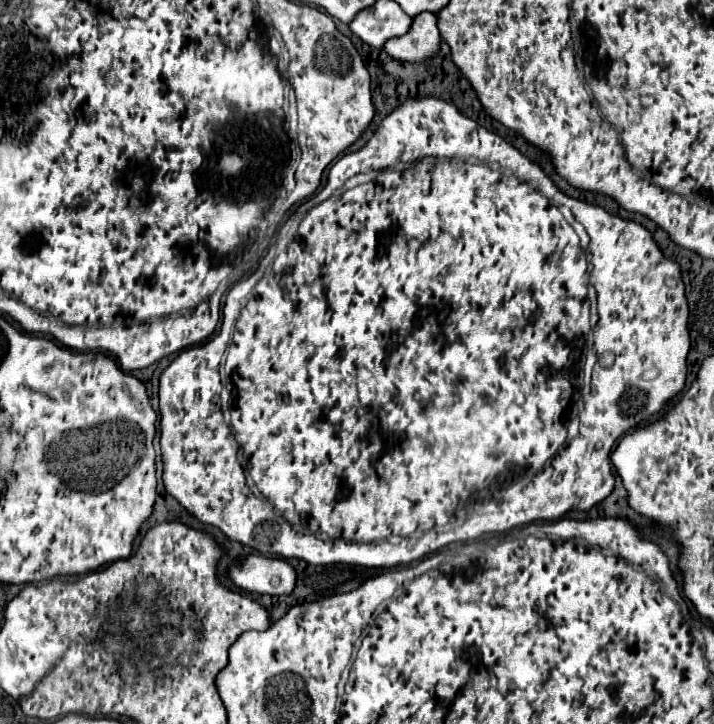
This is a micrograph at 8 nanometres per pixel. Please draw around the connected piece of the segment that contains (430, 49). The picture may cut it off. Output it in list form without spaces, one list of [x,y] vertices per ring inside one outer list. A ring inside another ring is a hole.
[[[422,12],[412,20],[414,24],[410,26],[410,32],[406,32],[406,36],[386,42],[384,52],[398,60],[422,62],[438,52],[440,32],[436,28],[436,18],[432,12]]]

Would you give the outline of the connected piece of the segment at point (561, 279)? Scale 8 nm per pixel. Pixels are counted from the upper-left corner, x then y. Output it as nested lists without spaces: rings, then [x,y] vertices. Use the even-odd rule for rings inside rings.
[[[420,98],[420,100],[406,100],[406,102],[404,102],[404,104],[402,104],[402,106],[398,106],[398,110],[394,110],[394,112],[392,112],[392,114],[388,114],[388,116],[386,116],[386,118],[384,118],[384,120],[382,120],[382,124],[380,124],[380,126],[378,126],[378,130],[376,130],[376,132],[374,132],[374,136],[372,136],[372,138],[370,138],[370,140],[368,140],[368,142],[366,142],[366,144],[364,144],[364,146],[362,146],[362,148],[360,148],[360,150],[356,150],[356,152],[350,152],[350,154],[346,154],[346,156],[342,156],[342,158],[340,158],[340,160],[338,160],[338,162],[336,162],[336,164],[334,164],[334,166],[332,166],[332,168],[330,168],[330,174],[328,174],[328,182],[326,182],[326,186],[324,186],[324,188],[323,188],[323,189],[322,189],[322,190],[321,190],[321,191],[320,191],[320,192],[319,192],[319,193],[317,193],[317,194],[316,194],[316,195],[314,195],[314,196],[312,196],[312,197],[311,197],[311,198],[309,198],[309,199],[308,199],[308,201],[306,201],[306,202],[305,202],[305,203],[304,203],[304,204],[301,204],[301,205],[300,205],[300,206],[299,206],[299,207],[298,207],[298,209],[297,209],[297,211],[296,211],[296,213],[295,213],[295,220],[297,220],[297,219],[299,219],[299,218],[300,218],[300,217],[302,217],[302,220],[300,220],[300,222],[298,222],[298,226],[294,226],[294,228],[292,228],[292,238],[286,238],[286,240],[284,240],[284,239],[283,239],[283,238],[284,238],[284,237],[289,237],[289,236],[286,236],[286,235],[287,235],[287,234],[286,234],[286,233],[288,233],[288,230],[287,230],[287,225],[288,225],[288,226],[289,226],[289,225],[290,225],[290,219],[289,219],[289,220],[288,220],[288,221],[287,221],[287,222],[286,222],[286,223],[285,223],[285,224],[283,224],[283,225],[282,225],[282,226],[281,226],[281,227],[280,227],[280,229],[279,229],[279,230],[278,230],[278,233],[277,233],[277,239],[276,239],[276,242],[275,242],[275,243],[273,243],[273,244],[272,244],[272,245],[271,245],[271,246],[270,246],[270,247],[269,247],[269,249],[268,249],[268,252],[267,252],[267,254],[266,254],[266,255],[265,255],[265,256],[264,256],[264,257],[263,257],[263,259],[262,259],[262,260],[261,260],[261,261],[260,261],[260,264],[259,264],[259,266],[258,266],[258,268],[257,268],[257,270],[256,270],[256,271],[255,271],[255,272],[254,272],[254,273],[252,273],[252,274],[251,274],[251,275],[250,275],[250,276],[249,276],[249,277],[247,277],[247,278],[245,278],[245,279],[243,279],[243,280],[241,280],[241,281],[240,281],[240,282],[238,282],[238,283],[237,283],[237,284],[235,284],[235,285],[234,285],[234,286],[233,286],[233,287],[232,287],[232,288],[231,288],[231,289],[230,289],[230,290],[229,290],[229,291],[228,291],[228,292],[227,292],[227,295],[226,295],[226,300],[225,300],[225,305],[224,305],[224,307],[223,307],[223,310],[222,310],[222,315],[223,315],[223,321],[222,321],[222,326],[221,326],[221,328],[220,328],[220,334],[218,334],[218,336],[215,336],[215,337],[213,337],[213,338],[210,338],[210,340],[208,340],[208,341],[207,341],[207,342],[206,342],[206,344],[202,344],[202,346],[192,346],[192,348],[188,348],[188,350],[184,350],[184,352],[180,352],[180,354],[178,354],[178,358],[176,358],[176,364],[178,364],[178,366],[174,366],[174,364],[170,364],[170,366],[168,366],[168,368],[166,368],[166,370],[164,370],[164,372],[162,372],[162,374],[160,374],[160,416],[162,416],[162,420],[160,420],[160,434],[162,434],[162,436],[160,436],[160,446],[162,446],[162,460],[164,460],[164,476],[162,476],[162,480],[164,480],[164,486],[166,486],[166,492],[168,492],[168,494],[172,494],[172,496],[174,496],[174,498],[176,498],[176,500],[178,500],[178,502],[180,502],[180,504],[182,504],[182,506],[184,506],[184,508],[186,508],[186,510],[188,510],[188,512],[190,512],[190,514],[192,514],[192,516],[194,516],[194,518],[198,518],[198,520],[200,520],[200,522],[204,522],[204,524],[212,524],[212,526],[216,526],[216,528],[220,528],[220,530],[222,530],[222,532],[224,532],[224,534],[226,534],[226,536],[228,536],[228,538],[230,538],[230,540],[238,540],[238,542],[240,542],[240,544],[246,544],[246,546],[250,546],[250,548],[254,548],[254,550],[258,550],[258,552],[260,552],[260,554],[280,554],[280,556],[284,556],[284,558],[300,558],[300,560],[306,560],[306,562],[310,562],[310,564],[332,564],[332,562],[340,562],[340,564],[358,564],[358,566],[374,566],[374,568],[380,568],[380,566],[382,566],[382,568],[394,568],[394,566],[398,566],[398,564],[408,564],[408,562],[412,562],[412,560],[418,560],[418,558],[424,558],[424,556],[426,556],[426,554],[430,554],[430,553],[433,553],[433,552],[437,552],[437,551],[438,551],[438,549],[441,549],[441,548],[442,548],[442,547],[446,547],[446,546],[448,546],[448,545],[449,545],[449,544],[450,544],[450,543],[453,543],[453,542],[472,542],[472,541],[476,541],[476,540],[477,540],[477,539],[478,539],[478,536],[480,536],[480,534],[484,534],[484,532],[495,532],[495,533],[505,533],[505,532],[508,532],[508,530],[510,530],[510,528],[516,528],[516,526],[522,526],[522,524],[528,524],[528,522],[534,522],[534,520],[558,520],[558,518],[560,518],[560,516],[564,516],[564,514],[566,514],[566,512],[570,512],[570,510],[590,510],[590,508],[592,508],[592,506],[594,506],[594,504],[598,504],[598,502],[602,502],[602,500],[604,500],[604,498],[606,498],[606,496],[608,496],[608,494],[610,494],[610,492],[612,492],[612,490],[614,490],[614,476],[612,476],[612,468],[610,468],[610,452],[612,452],[612,446],[614,446],[614,442],[616,442],[616,440],[618,440],[618,438],[620,438],[620,436],[624,436],[624,434],[626,434],[626,432],[628,432],[628,430],[632,430],[632,428],[636,428],[636,426],[638,426],[638,424],[640,424],[640,422],[644,422],[644,420],[648,420],[648,418],[650,418],[650,416],[654,416],[654,414],[656,414],[656,412],[660,412],[660,410],[662,410],[662,408],[664,408],[664,406],[666,406],[666,402],[668,402],[668,400],[670,400],[670,398],[674,398],[674,396],[678,396],[678,394],[680,394],[680,392],[682,392],[682,388],[684,388],[684,384],[686,384],[686,354],[688,354],[688,348],[690,348],[690,336],[688,336],[688,302],[686,302],[686,296],[684,296],[684,284],[682,284],[682,278],[680,278],[680,266],[678,266],[678,264],[676,264],[676,262],[672,262],[672,260],[666,260],[666,258],[664,258],[664,256],[662,256],[662,252],[660,252],[660,248],[658,248],[658,246],[656,246],[656,242],[654,242],[654,240],[652,240],[652,236],[650,236],[650,232],[648,232],[648,230],[646,230],[646,228],[642,228],[642,226],[640,226],[640,224],[636,224],[636,222],[630,222],[630,220],[622,220],[622,218],[618,218],[618,216],[612,216],[612,214],[608,214],[608,212],[606,212],[606,210],[604,210],[604,208],[600,208],[600,206],[594,206],[594,204],[586,204],[586,202],[580,202],[580,200],[574,200],[574,198],[570,198],[570,200],[566,200],[566,196],[560,196],[560,200],[562,200],[562,202],[566,202],[566,204],[570,204],[570,210],[572,210],[572,214],[574,214],[574,218],[576,218],[576,220],[578,220],[578,222],[580,222],[580,224],[582,224],[582,226],[584,226],[584,228],[586,228],[586,232],[588,232],[588,236],[590,236],[590,254],[592,254],[592,266],[594,266],[594,268],[592,268],[592,272],[590,272],[590,284],[592,284],[592,286],[594,286],[594,290],[596,290],[596,300],[598,300],[598,322],[596,322],[596,326],[594,326],[594,354],[596,354],[596,364],[594,364],[594,372],[592,372],[592,384],[591,384],[591,390],[590,390],[590,392],[589,392],[589,393],[588,393],[588,394],[586,394],[586,395],[585,395],[585,396],[583,396],[583,397],[582,397],[582,400],[583,400],[583,403],[584,403],[584,411],[582,411],[582,412],[581,412],[581,413],[580,413],[580,414],[579,414],[579,415],[578,415],[578,417],[579,417],[579,420],[580,420],[580,432],[578,432],[578,436],[576,436],[576,438],[572,438],[572,440],[570,440],[570,442],[568,442],[568,444],[566,444],[566,443],[567,443],[567,441],[568,441],[568,440],[567,440],[567,434],[568,434],[568,433],[567,433],[567,423],[566,423],[566,422],[564,422],[564,410],[566,410],[566,404],[568,404],[568,400],[570,400],[570,396],[572,396],[572,384],[570,384],[570,348],[572,348],[572,346],[570,346],[570,342],[572,342],[572,340],[574,340],[574,336],[580,336],[580,334],[586,334],[586,332],[588,332],[588,328],[590,328],[590,324],[588,324],[588,306],[586,306],[586,304],[582,304],[582,302],[584,302],[584,298],[586,298],[586,284],[588,284],[588,280],[586,280],[586,254],[584,254],[584,250],[582,250],[582,248],[580,248],[580,240],[578,240],[578,236],[576,236],[576,232],[574,232],[574,230],[572,230],[572,226],[570,226],[570,224],[568,224],[568,222],[566,222],[566,220],[564,220],[564,216],[562,216],[562,214],[560,214],[560,210],[558,210],[558,208],[556,208],[556,206],[554,206],[554,204],[552,204],[552,202],[550,202],[550,196],[546,196],[546,192],[552,192],[552,194],[554,194],[554,186],[552,186],[552,182],[550,182],[550,178],[548,178],[548,176],[546,176],[546,174],[544,174],[544,172],[542,172],[542,168],[540,168],[540,166],[538,166],[538,164],[534,164],[534,162],[532,162],[532,160],[528,160],[528,158],[526,158],[526,156],[524,156],[524,154],[520,154],[520,152],[518,152],[518,150],[516,150],[516,148],[514,148],[514,146],[512,146],[512,144],[508,144],[508,142],[504,142],[504,140],[502,140],[502,138],[500,138],[500,136],[496,136],[496,134],[492,134],[492,132],[488,132],[488,130],[486,130],[486,128],[482,128],[482,126],[480,126],[480,124],[476,124],[476,122],[474,122],[474,120],[470,120],[470,118],[466,118],[466,116],[464,116],[464,114],[460,114],[460,112],[458,112],[458,110],[456,110],[456,106],[452,106],[452,104],[448,104],[448,102],[444,102],[444,100],[438,100],[438,98]],[[574,204],[582,204],[582,208],[578,208],[578,212],[574,212]],[[332,220],[336,220],[336,222],[338,222],[338,224],[334,224],[334,228],[330,228],[330,226],[328,226],[328,224],[330,224],[330,222],[332,222]],[[218,372],[219,372],[219,374],[220,374],[220,373],[226,373],[226,376],[228,376],[228,382],[230,382],[230,384],[232,384],[232,418],[231,418],[231,423],[230,423],[230,425],[229,425],[229,424],[228,424],[228,423],[227,423],[227,422],[224,422],[224,415],[223,415],[223,416],[222,416],[222,410],[220,410],[220,406],[218,406],[218,404],[220,404],[220,390],[222,390],[222,388],[220,388],[220,384],[222,384],[222,383],[221,383],[221,380],[220,380],[220,376],[218,376]],[[239,449],[241,449],[241,451],[242,451],[242,455],[243,455],[243,457],[244,457],[244,458],[245,458],[245,459],[246,459],[246,465],[245,465],[245,466],[243,466],[243,465],[242,465],[242,464],[241,464],[241,463],[240,463],[240,462],[238,462],[238,451],[239,451]],[[540,458],[542,458],[542,462],[544,462],[544,460],[550,460],[550,458],[552,458],[552,462],[550,462],[550,466],[548,466],[548,470],[542,470],[542,472],[538,472],[538,474],[536,474],[536,476],[534,476],[534,478],[532,478],[532,480],[530,480],[530,482],[528,482],[528,484],[526,484],[526,486],[524,486],[524,488],[522,488],[522,490],[520,490],[520,492],[518,492],[518,493],[517,493],[517,492],[513,492],[513,484],[514,484],[514,482],[516,482],[516,480],[520,480],[520,478],[518,478],[518,476],[522,476],[522,474],[526,474],[526,472],[530,472],[530,470],[532,470],[532,468],[534,468],[534,470],[532,470],[532,472],[536,472],[536,470],[538,470],[538,468],[536,468],[536,466],[542,466],[542,464],[538,464],[538,462],[540,462]],[[500,476],[506,476],[506,478],[508,478],[508,486],[505,486],[505,487],[504,487],[504,488],[503,488],[503,489],[502,489],[502,490],[501,490],[501,492],[502,492],[502,495],[501,495],[501,496],[500,496]],[[506,491],[508,491],[508,492],[510,492],[510,494],[512,494],[512,496],[510,496],[510,497],[506,497],[506,496],[504,496],[504,492],[506,492]],[[388,536],[400,536],[400,542],[398,542],[398,544],[390,544],[390,542],[388,542],[388,540],[386,540],[386,538],[388,538]]]

